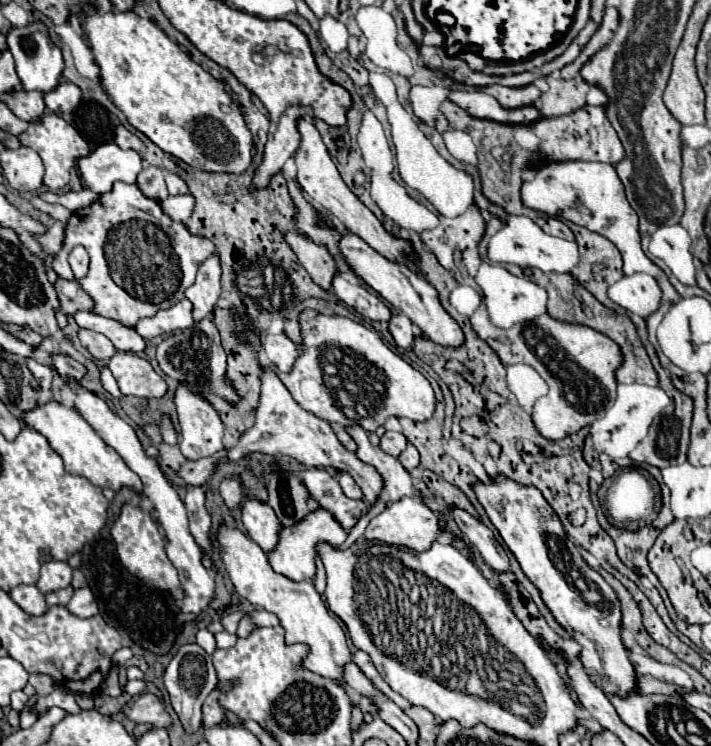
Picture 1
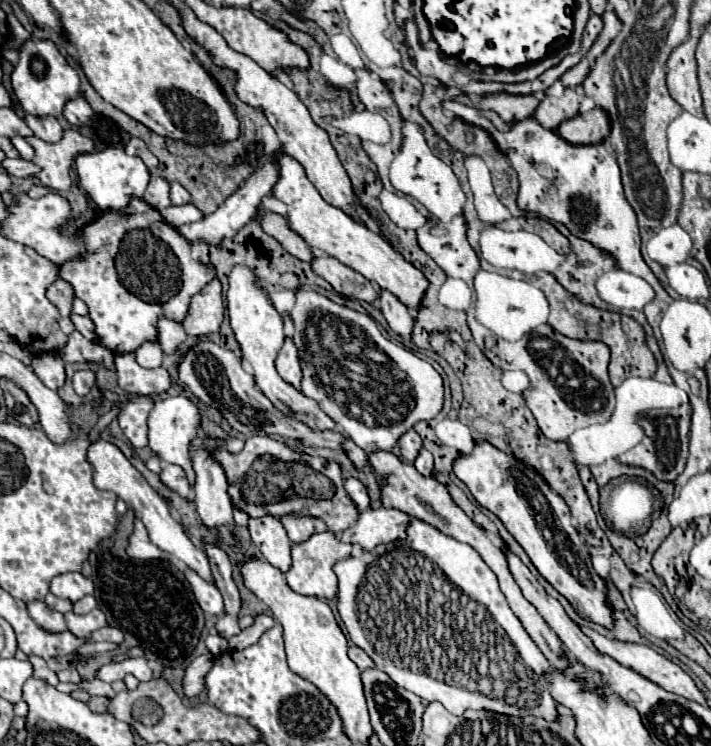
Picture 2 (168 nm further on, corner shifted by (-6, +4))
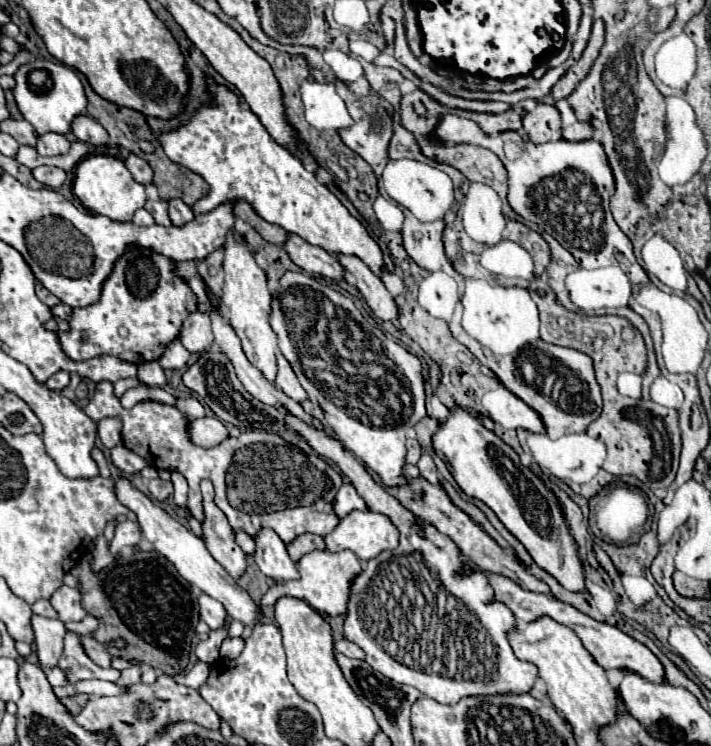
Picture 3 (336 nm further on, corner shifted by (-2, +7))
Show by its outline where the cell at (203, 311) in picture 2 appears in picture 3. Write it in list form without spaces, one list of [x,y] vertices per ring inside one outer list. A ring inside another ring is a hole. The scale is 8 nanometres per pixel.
[[[192,311],[180,331],[182,345],[190,353],[204,353],[214,343],[214,335],[210,331],[210,315],[202,315],[202,311]]]

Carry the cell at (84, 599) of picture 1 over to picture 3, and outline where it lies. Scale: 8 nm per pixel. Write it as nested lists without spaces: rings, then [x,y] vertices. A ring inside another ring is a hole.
[[[68,631],[64,637],[64,651],[58,661],[58,667],[68,671],[68,681],[76,683],[80,679],[106,679],[116,681],[120,677],[120,671],[114,667],[98,667],[84,651],[82,647],[82,635]]]

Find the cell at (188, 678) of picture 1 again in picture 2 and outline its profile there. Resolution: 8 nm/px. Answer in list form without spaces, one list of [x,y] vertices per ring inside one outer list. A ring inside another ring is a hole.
[[[208,652],[208,654],[202,654],[198,656],[196,660],[190,662],[190,666],[186,668],[186,676],[184,676],[184,692],[192,698],[196,696],[198,692],[202,692],[206,688],[204,684],[204,678],[206,674],[210,672],[210,666],[212,666],[212,660],[214,656]]]

